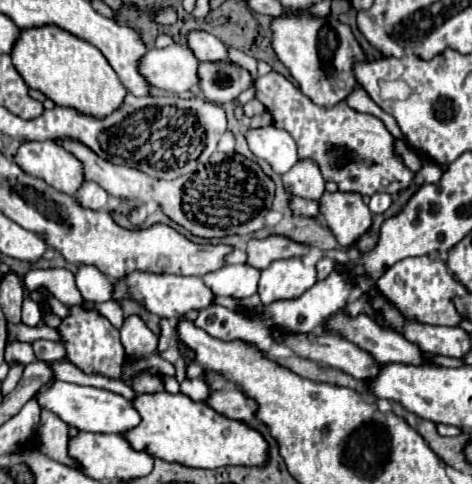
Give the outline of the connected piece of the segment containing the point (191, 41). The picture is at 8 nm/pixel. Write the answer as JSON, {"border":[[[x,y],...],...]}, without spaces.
{"border":[[[190,31],[186,37],[186,45],[194,51],[198,61],[228,61],[226,45],[206,31]]]}

